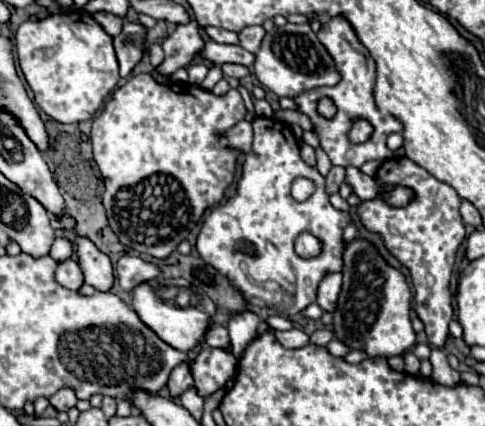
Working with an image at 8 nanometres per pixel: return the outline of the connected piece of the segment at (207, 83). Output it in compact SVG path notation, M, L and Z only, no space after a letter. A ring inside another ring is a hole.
M212 65L212 69L208 71L208 75L206 75L206 79L202 81L202 89L206 89L206 91L210 91L220 79L224 77L224 73L222 73L222 67L220 65Z

